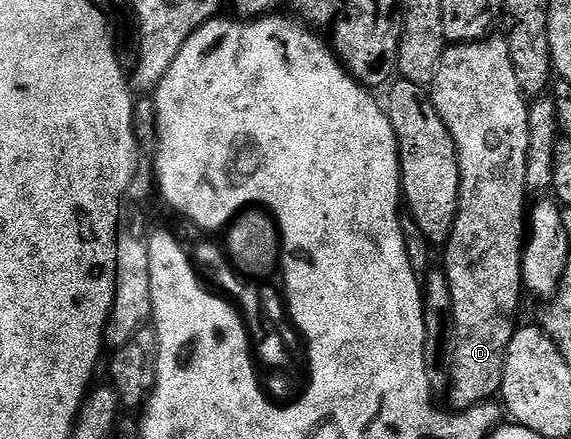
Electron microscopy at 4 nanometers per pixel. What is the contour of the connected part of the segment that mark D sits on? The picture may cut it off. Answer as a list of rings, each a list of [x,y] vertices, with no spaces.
[[[486,37],[478,43],[458,43],[446,46],[443,57],[437,66],[437,72],[431,84],[431,98],[439,117],[447,125],[451,137],[455,141],[455,149],[459,157],[459,173],[461,174],[461,192],[459,193],[459,209],[455,217],[455,225],[448,243],[444,244],[445,264],[443,270],[447,281],[451,285],[451,305],[453,317],[451,320],[451,338],[443,347],[443,362],[445,370],[449,373],[449,386],[447,396],[449,403],[457,413],[474,410],[480,403],[488,403],[501,390],[503,381],[503,365],[507,345],[511,345],[511,337],[519,326],[517,310],[521,307],[521,295],[523,296],[523,284],[521,282],[521,253],[525,250],[527,238],[527,203],[525,207],[525,195],[527,196],[527,145],[529,144],[529,103],[526,95],[519,89],[519,80],[515,77],[515,65],[511,65],[511,53],[504,37]]]

